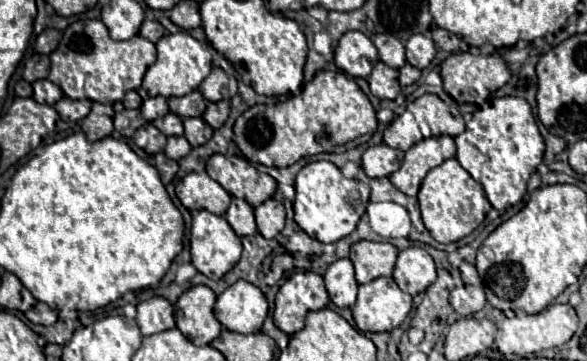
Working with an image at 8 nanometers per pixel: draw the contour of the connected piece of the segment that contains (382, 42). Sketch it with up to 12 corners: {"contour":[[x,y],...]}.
{"contour":[[376,34],[374,46],[384,64],[406,64],[404,46],[392,34]]}

